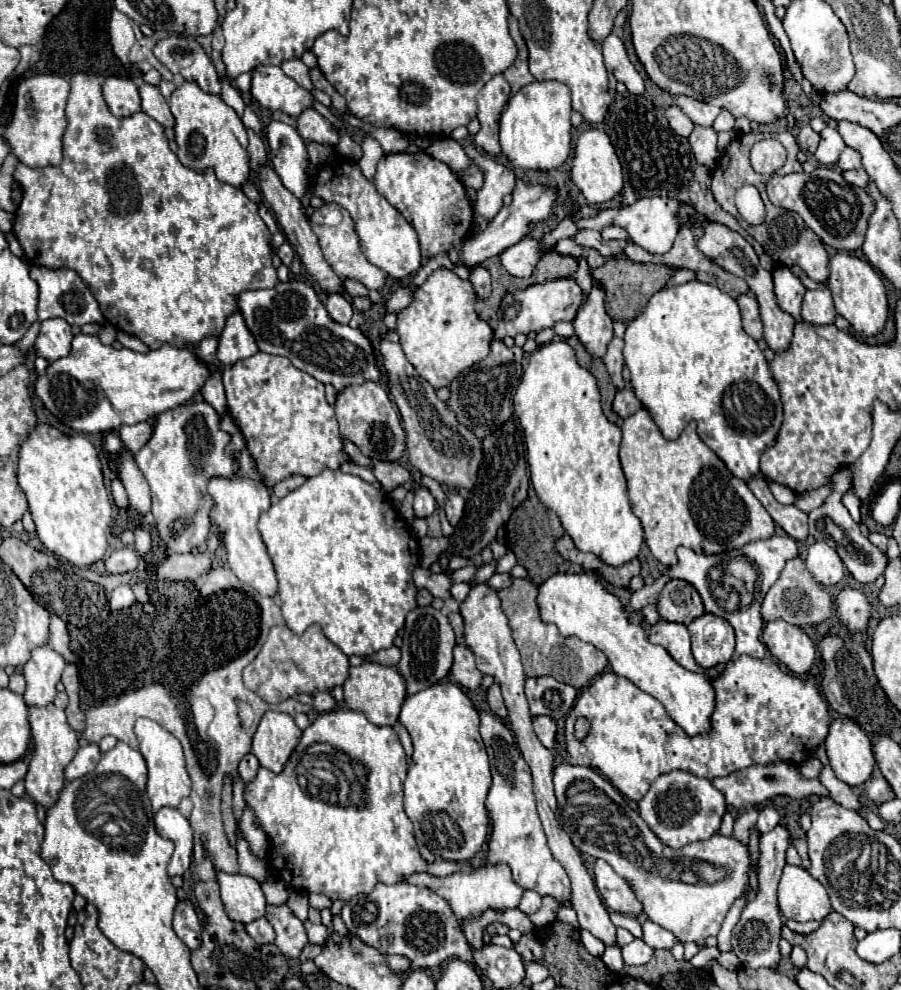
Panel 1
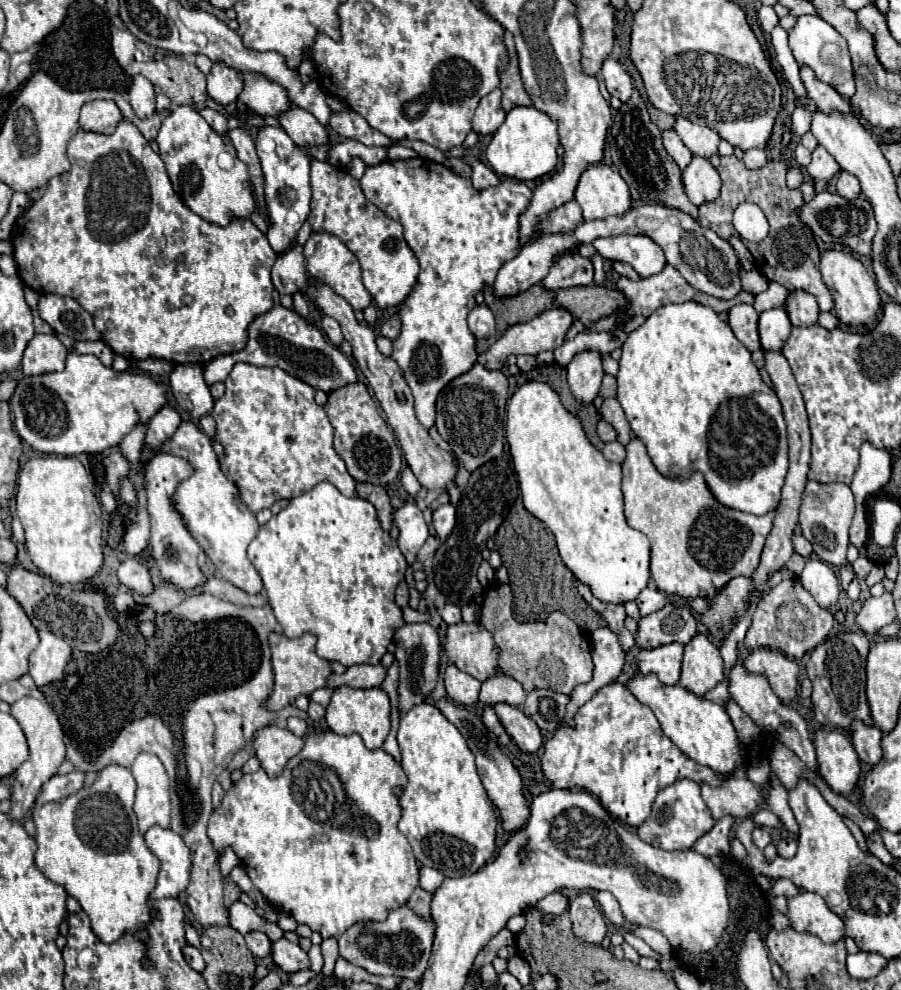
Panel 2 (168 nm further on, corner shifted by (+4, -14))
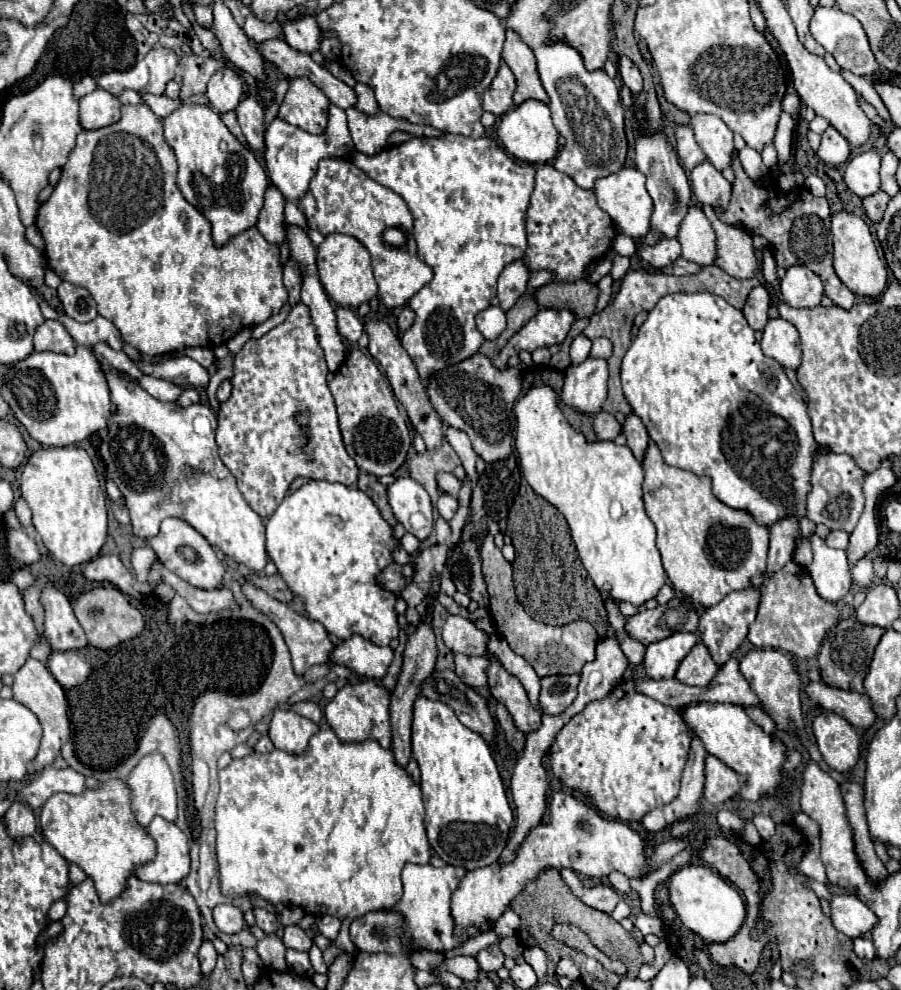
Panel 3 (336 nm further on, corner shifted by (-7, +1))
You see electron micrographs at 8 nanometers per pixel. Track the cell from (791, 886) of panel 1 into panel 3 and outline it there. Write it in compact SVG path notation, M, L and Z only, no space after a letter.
M833 894L833 898L831 898L831 922L845 936L859 938L859 936L871 932L871 928L875 928L875 924L879 922L879 918L857 896Z

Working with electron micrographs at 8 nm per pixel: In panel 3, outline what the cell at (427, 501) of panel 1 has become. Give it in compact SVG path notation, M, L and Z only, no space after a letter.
M397 478L387 486L387 502L407 532L425 540L433 526L431 498L413 478Z

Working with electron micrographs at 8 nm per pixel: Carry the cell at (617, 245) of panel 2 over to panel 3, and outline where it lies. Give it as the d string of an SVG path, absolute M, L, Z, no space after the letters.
M675 238L661 240L655 246L643 246L641 240L637 240L635 244L637 244L637 250L639 250L639 256L655 268L667 268L681 256L681 244Z

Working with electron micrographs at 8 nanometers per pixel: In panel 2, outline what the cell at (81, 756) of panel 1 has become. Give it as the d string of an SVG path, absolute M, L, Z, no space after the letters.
M70 771L66 775L54 775L40 791L38 799L36 799L36 807L48 801L62 801L70 795L74 795L76 791L80 791L84 787L84 779L86 773L84 771Z

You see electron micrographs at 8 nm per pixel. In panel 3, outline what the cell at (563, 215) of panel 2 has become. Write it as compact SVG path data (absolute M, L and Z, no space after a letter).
M551 164L537 168L535 190L525 214L525 232L527 250L523 264L531 272L549 270L555 282L577 282L585 278L587 268L609 254L617 236L615 222L599 208L593 190L579 188L567 174L555 170Z

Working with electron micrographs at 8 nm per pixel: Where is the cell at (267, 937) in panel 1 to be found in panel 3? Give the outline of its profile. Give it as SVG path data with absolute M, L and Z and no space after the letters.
M255 908L255 920L257 920L257 926L263 930L263 932L277 932L277 918L275 914L271 914L269 910L265 908Z

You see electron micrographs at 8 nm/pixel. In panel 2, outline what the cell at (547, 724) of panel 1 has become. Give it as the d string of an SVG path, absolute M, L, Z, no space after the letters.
M498 703L498 705L494 705L494 709L496 709L496 715L498 715L500 723L504 725L508 735L516 741L516 745L522 751L536 753L542 747L544 737L542 737L540 729L520 709L516 709L512 705L506 705L506 703Z

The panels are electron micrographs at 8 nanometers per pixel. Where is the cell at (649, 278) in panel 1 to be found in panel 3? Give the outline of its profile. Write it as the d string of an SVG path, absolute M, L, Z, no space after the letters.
M577 280L573 284L549 282L535 290L535 300L541 308L567 308L575 314L575 318L589 318L595 310L597 296L599 288L589 280Z

